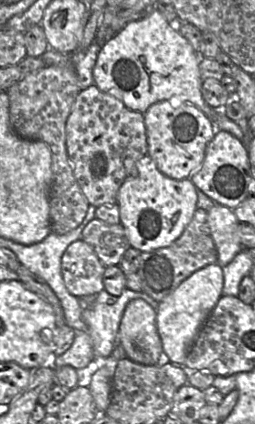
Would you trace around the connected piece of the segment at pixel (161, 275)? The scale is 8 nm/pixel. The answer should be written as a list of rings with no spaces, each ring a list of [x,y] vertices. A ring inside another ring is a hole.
[[[197,208],[192,220],[172,244],[152,251],[141,251],[137,274],[141,279],[142,291],[161,302],[194,272],[212,264],[218,264],[218,253],[211,237],[207,211]]]

